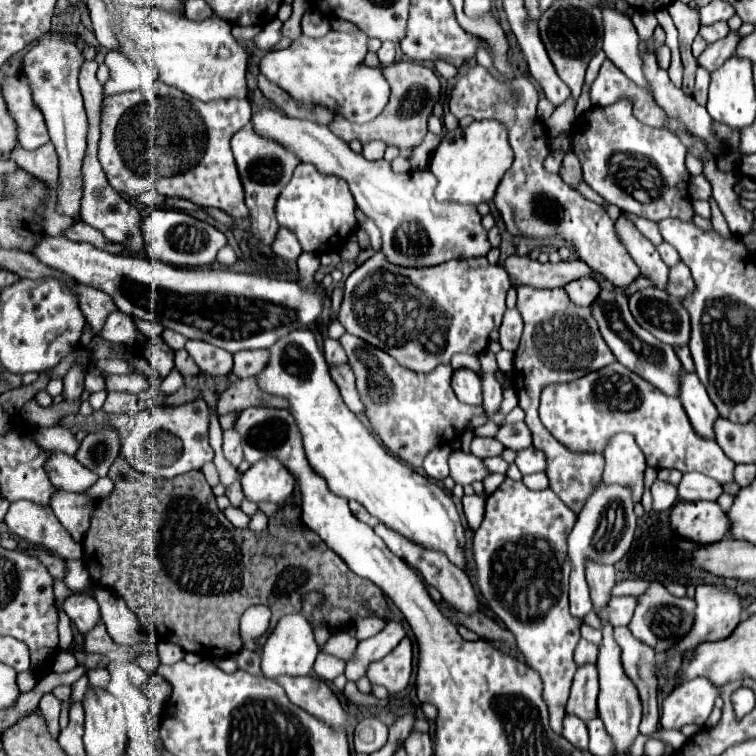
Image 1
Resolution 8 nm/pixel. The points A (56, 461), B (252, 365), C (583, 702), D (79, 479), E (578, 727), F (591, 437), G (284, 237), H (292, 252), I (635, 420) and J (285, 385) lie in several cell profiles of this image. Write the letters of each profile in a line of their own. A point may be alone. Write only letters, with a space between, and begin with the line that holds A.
A D
B
C
E
F I
G H
J

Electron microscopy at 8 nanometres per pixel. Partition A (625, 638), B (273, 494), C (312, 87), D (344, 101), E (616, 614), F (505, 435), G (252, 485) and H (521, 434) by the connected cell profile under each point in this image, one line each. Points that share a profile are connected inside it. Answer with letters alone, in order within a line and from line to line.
A
B G
C D
E
F H

